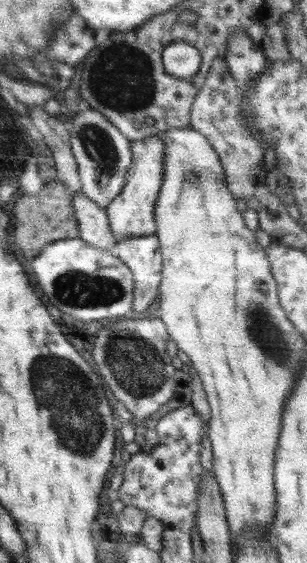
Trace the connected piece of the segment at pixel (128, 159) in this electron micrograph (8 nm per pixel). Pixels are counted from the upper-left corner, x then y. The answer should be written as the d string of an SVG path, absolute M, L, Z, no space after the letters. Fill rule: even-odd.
M83 106L69 121L69 134L71 136L71 151L78 166L81 192L90 200L96 202L100 208L107 208L111 200L120 194L124 186L128 168L132 165L131 140L122 136L118 128L114 128L100 112Z

